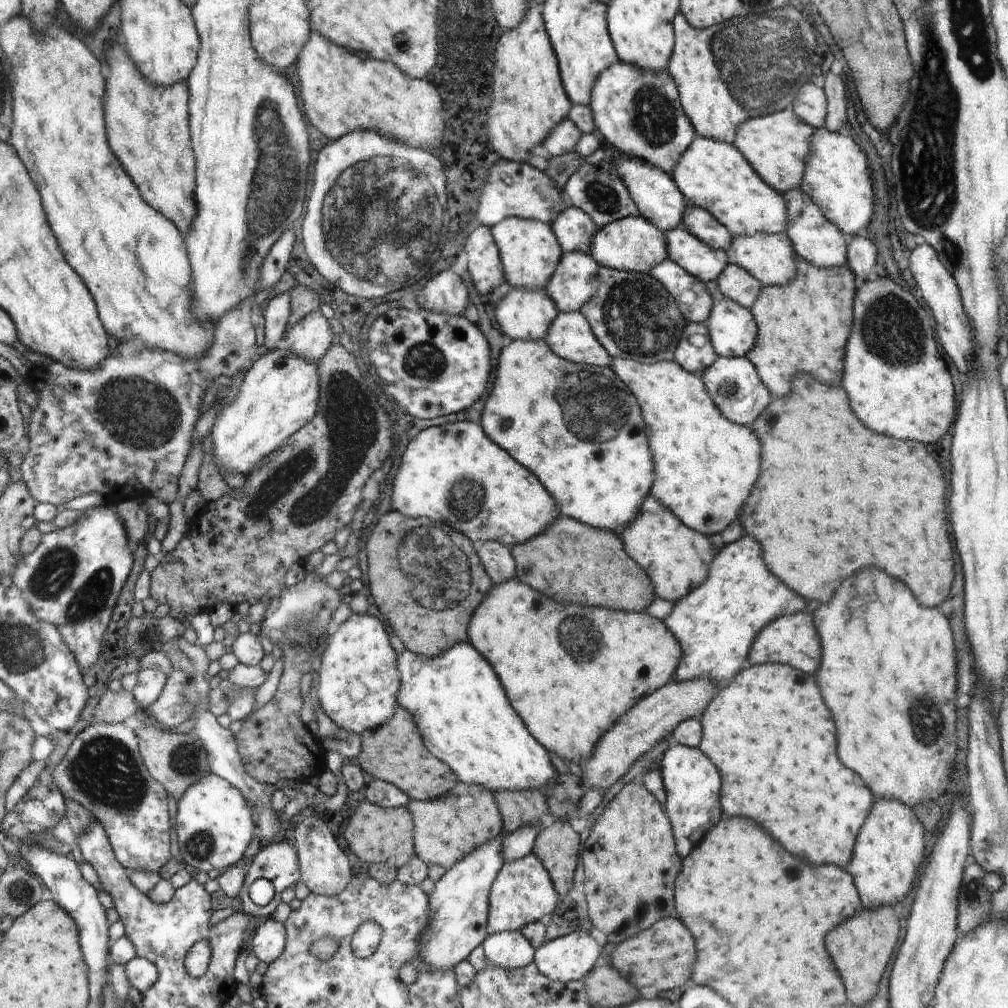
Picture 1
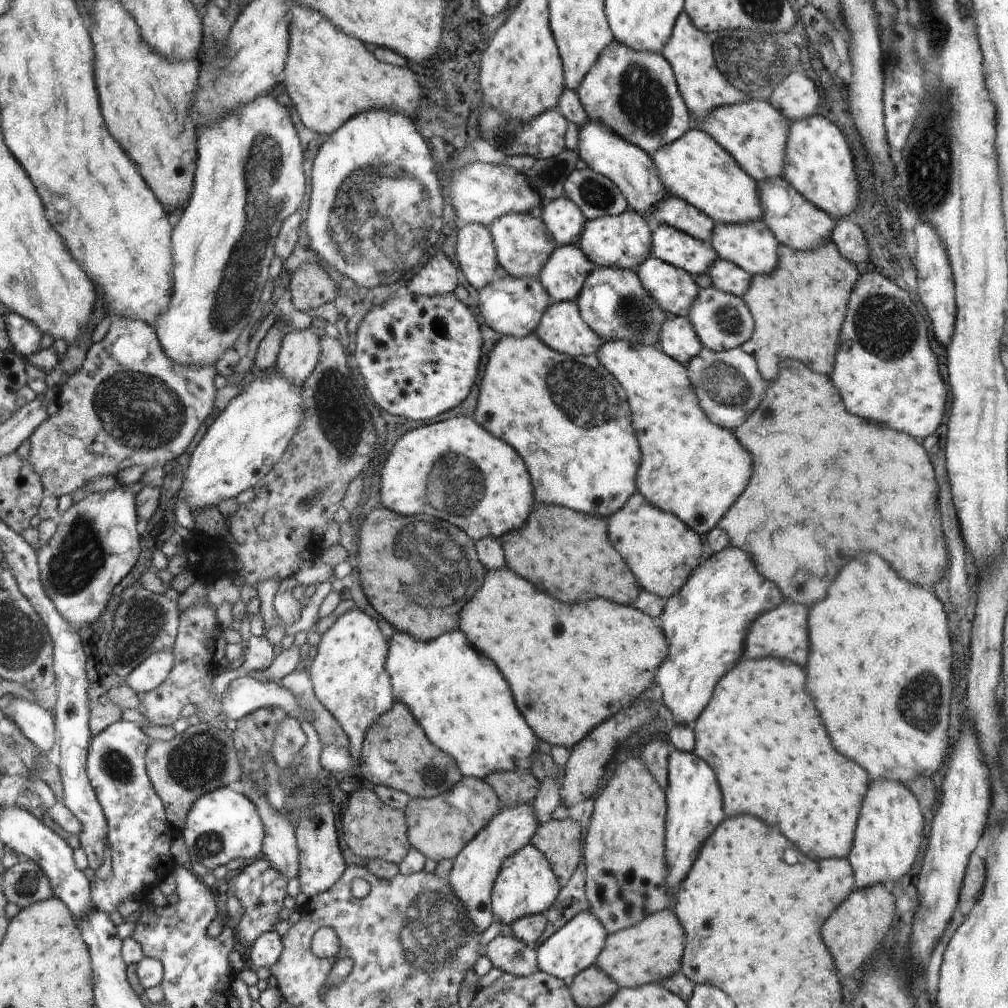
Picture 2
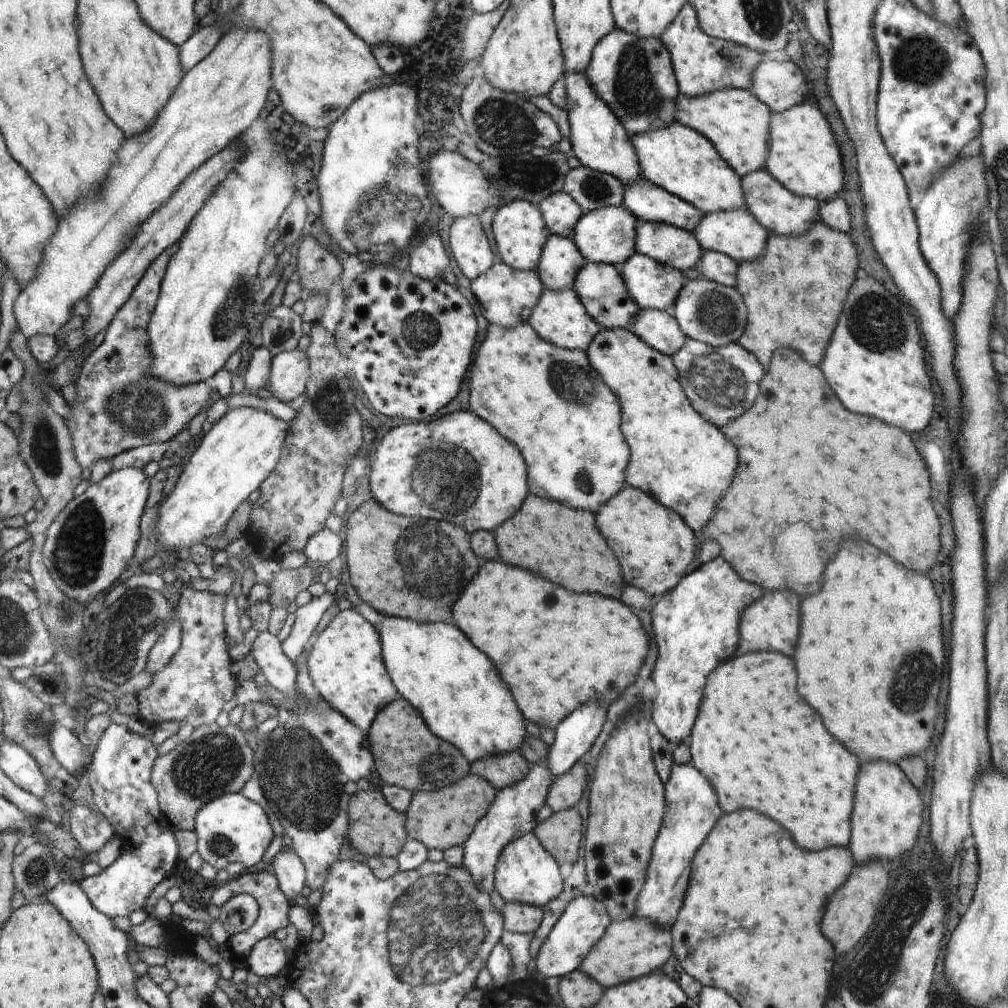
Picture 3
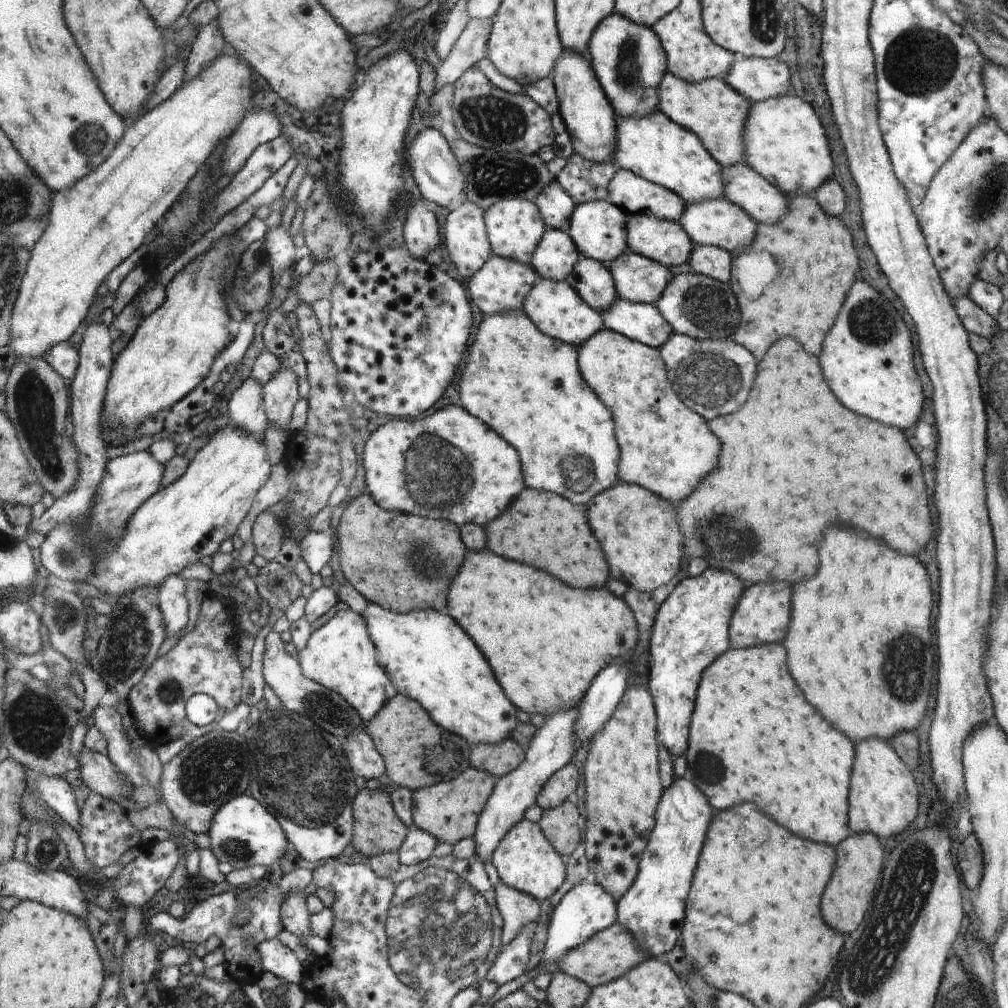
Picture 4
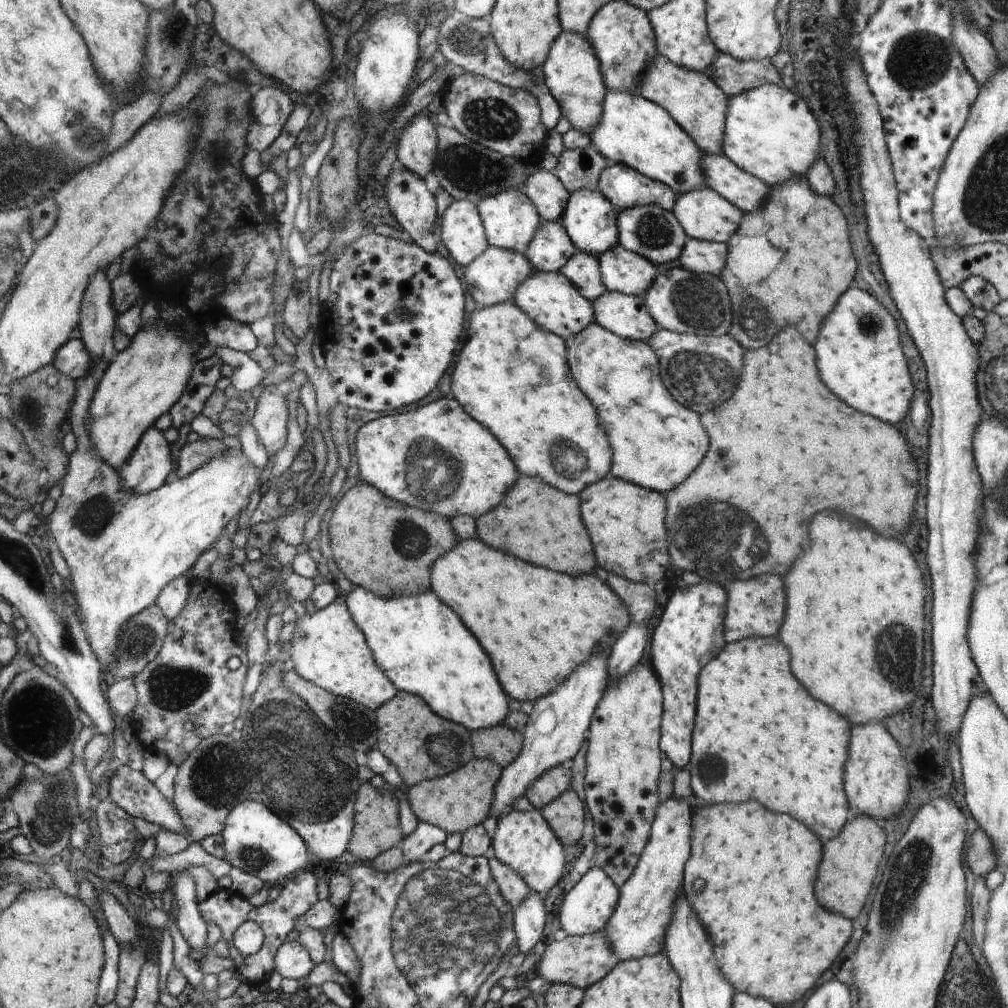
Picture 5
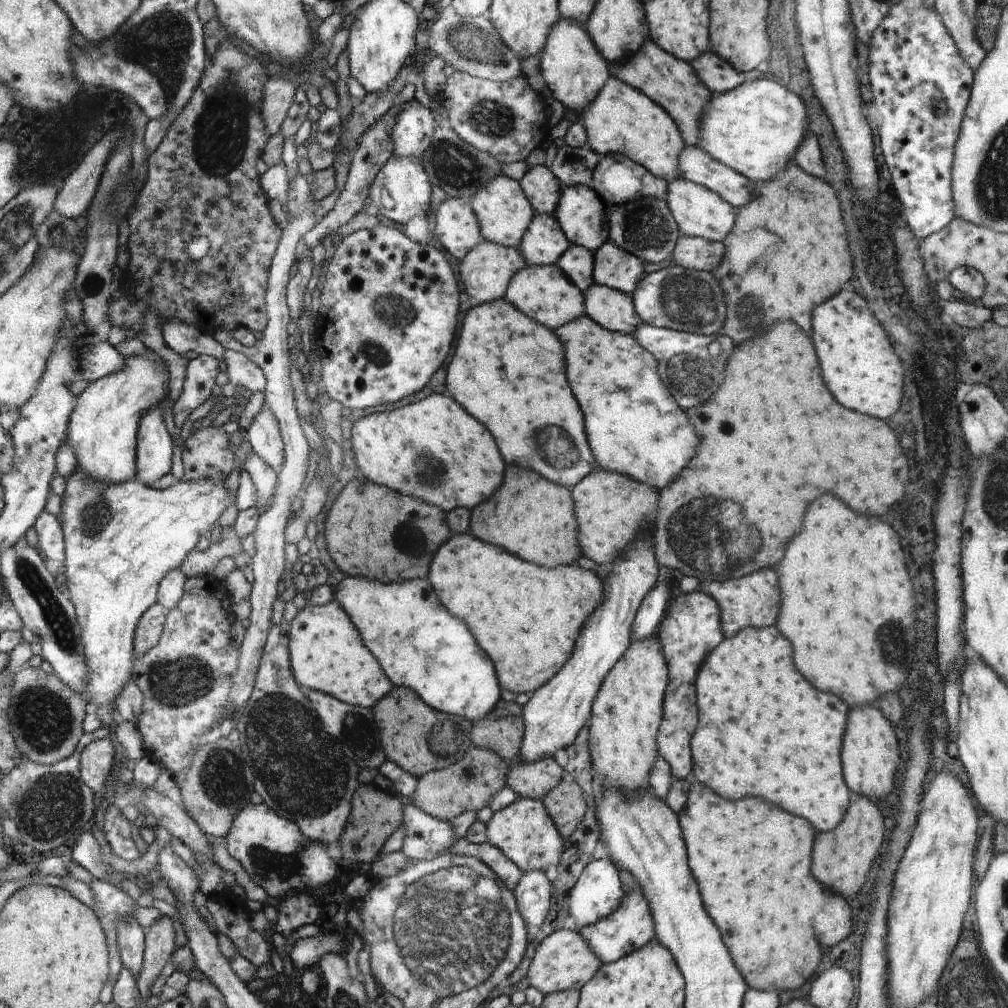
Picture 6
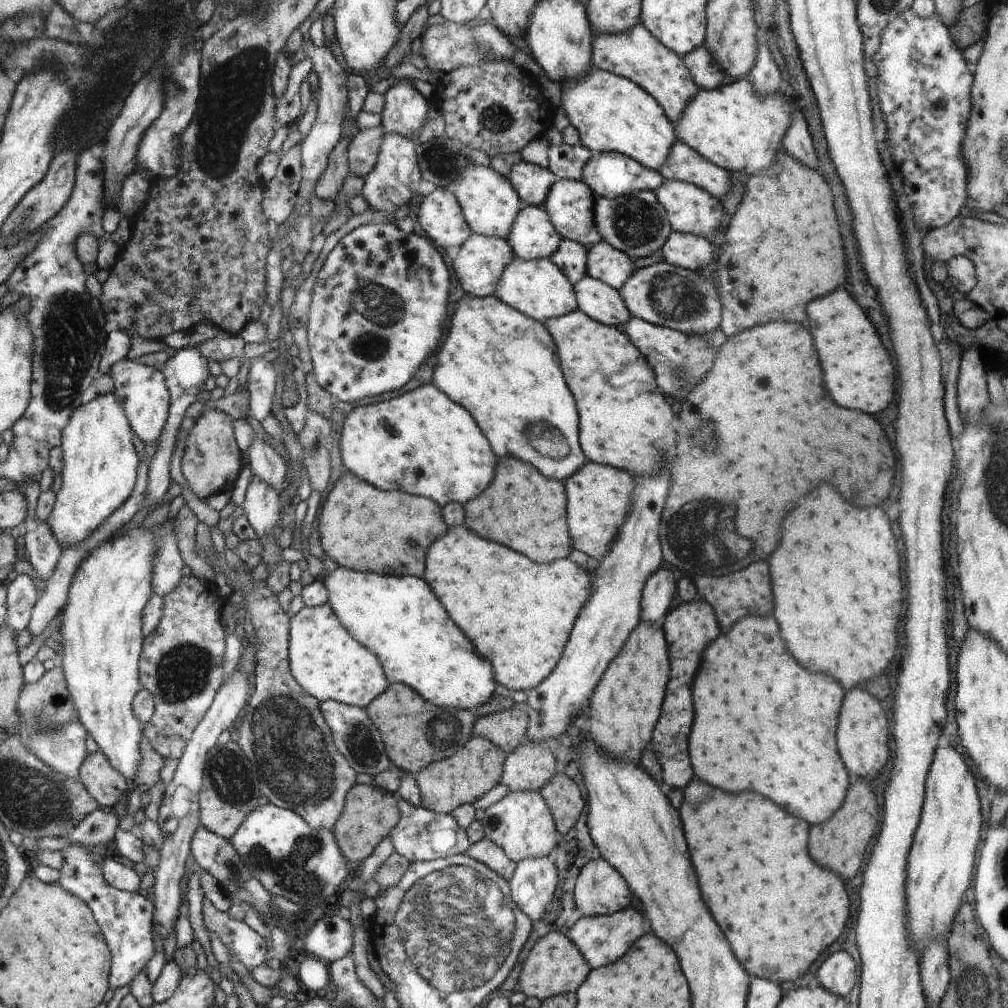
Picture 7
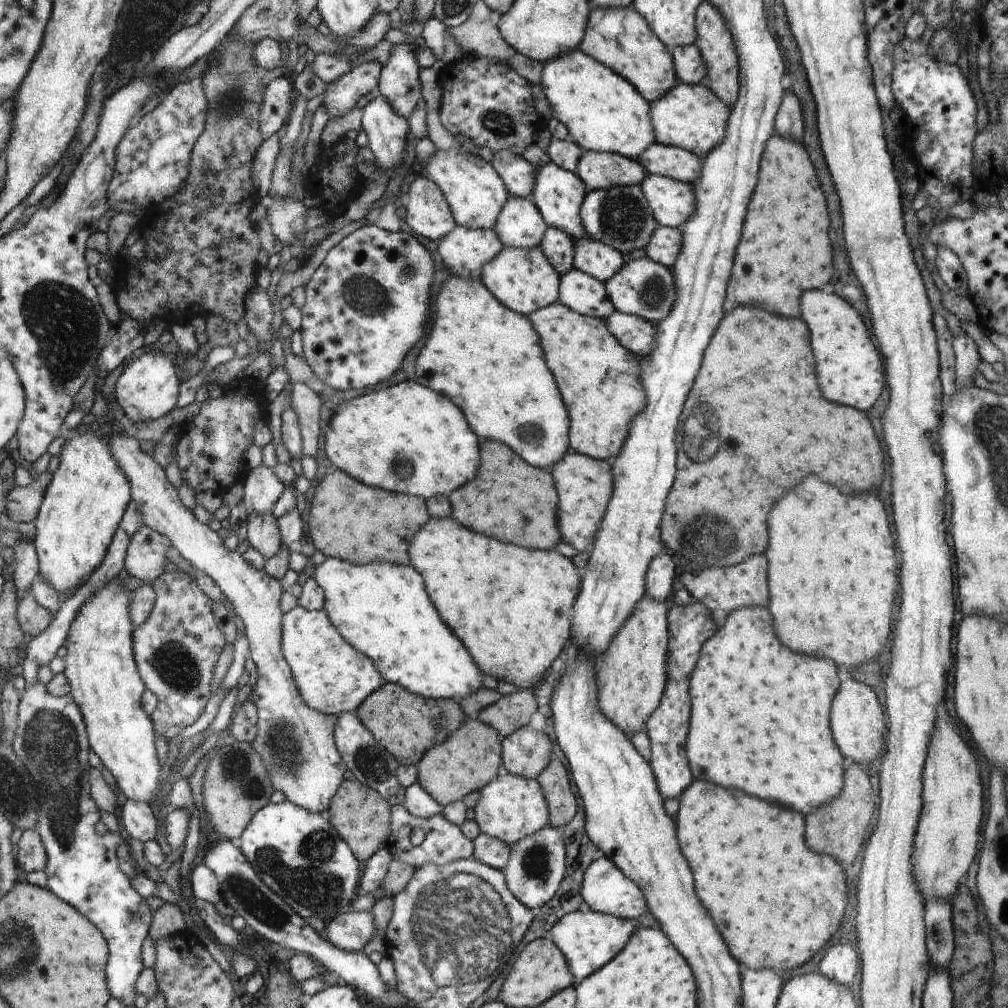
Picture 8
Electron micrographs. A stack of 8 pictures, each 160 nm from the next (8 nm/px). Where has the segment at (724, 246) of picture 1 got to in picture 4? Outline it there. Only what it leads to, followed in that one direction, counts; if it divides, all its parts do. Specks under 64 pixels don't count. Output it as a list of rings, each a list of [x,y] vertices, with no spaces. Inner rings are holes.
[[[618,168],[610,182],[607,201],[617,207],[623,207],[629,213],[656,215],[659,219],[677,223],[687,208],[675,191],[622,168]]]

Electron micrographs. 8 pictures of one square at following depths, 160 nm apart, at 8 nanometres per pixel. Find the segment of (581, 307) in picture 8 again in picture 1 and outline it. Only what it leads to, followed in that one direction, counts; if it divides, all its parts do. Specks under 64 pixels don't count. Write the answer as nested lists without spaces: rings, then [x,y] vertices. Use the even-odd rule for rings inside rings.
[[[690,323],[684,328],[684,334],[675,342],[677,344],[674,351],[673,360],[684,367],[684,370],[702,376],[706,370],[717,360],[718,352],[711,342],[711,335],[704,323]]]

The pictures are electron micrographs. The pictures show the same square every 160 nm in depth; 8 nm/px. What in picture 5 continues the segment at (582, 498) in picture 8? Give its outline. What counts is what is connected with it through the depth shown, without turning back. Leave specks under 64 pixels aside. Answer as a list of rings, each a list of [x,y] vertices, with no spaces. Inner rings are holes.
[[[608,475],[596,482],[596,486],[588,486],[578,498],[584,498],[584,522],[592,530],[592,542],[596,542],[602,568],[635,583],[646,583],[650,578],[654,582],[662,580],[671,563],[667,528],[664,528],[667,516],[664,493]]]

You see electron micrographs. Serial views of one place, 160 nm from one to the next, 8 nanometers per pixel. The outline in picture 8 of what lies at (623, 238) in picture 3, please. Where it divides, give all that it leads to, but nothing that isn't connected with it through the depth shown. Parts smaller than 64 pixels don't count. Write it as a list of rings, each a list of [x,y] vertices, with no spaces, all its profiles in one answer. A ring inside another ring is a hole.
[[[552,161],[543,167],[536,168],[536,172],[537,178],[531,199],[539,207],[547,225],[560,229],[577,240],[588,237],[585,233],[584,222],[581,221],[581,210],[586,200],[583,180],[580,180],[572,171],[557,167]]]

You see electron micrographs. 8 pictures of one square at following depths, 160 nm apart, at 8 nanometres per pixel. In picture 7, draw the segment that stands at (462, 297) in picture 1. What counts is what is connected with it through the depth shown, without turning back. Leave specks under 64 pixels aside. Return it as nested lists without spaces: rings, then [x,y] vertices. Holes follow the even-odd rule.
[[[386,133],[377,156],[376,166],[365,176],[361,195],[369,208],[390,213],[404,212],[414,196],[420,194],[420,171],[414,141],[399,134]]]

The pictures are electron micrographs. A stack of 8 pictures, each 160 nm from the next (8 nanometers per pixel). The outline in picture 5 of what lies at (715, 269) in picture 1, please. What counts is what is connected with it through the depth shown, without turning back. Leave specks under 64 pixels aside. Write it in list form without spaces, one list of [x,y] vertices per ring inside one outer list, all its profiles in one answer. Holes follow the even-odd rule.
[[[658,205],[635,206],[618,212],[620,245],[629,251],[642,255],[650,262],[668,264],[679,258],[688,241],[688,234],[673,211]]]

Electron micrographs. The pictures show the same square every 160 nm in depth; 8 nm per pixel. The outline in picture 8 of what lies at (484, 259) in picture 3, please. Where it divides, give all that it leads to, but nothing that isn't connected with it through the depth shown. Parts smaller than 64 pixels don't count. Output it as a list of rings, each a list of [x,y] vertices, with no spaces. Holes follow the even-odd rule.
[[[409,178],[404,187],[406,222],[416,234],[441,240],[458,226],[440,186],[432,179]]]

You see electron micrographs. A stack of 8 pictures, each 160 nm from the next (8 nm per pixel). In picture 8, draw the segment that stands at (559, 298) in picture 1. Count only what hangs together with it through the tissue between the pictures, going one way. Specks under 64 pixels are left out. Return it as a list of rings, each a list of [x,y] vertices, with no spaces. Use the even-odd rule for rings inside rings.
[[[510,195],[494,231],[504,248],[530,250],[540,248],[548,228],[542,212],[531,198]]]

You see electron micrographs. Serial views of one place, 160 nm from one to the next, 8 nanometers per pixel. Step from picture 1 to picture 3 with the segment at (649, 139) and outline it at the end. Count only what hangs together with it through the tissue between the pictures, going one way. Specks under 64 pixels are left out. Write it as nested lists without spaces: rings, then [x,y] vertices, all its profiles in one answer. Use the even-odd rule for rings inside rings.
[[[615,27],[610,34],[603,36],[592,51],[591,61],[585,70],[585,75],[592,88],[603,99],[612,114],[624,123],[629,136],[643,135],[676,121],[676,104],[680,97],[679,83],[675,77],[674,63],[671,61],[670,51],[660,38],[643,39],[635,34]]]

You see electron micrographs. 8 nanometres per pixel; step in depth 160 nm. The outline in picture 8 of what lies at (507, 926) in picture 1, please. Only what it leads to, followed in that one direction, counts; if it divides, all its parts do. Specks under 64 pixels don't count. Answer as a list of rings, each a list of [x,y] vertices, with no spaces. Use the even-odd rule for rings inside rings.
[[[501,767],[499,776],[479,791],[480,800],[473,806],[475,821],[482,833],[501,840],[508,846],[516,845],[524,837],[532,837],[550,825],[547,802],[537,779],[516,776]]]

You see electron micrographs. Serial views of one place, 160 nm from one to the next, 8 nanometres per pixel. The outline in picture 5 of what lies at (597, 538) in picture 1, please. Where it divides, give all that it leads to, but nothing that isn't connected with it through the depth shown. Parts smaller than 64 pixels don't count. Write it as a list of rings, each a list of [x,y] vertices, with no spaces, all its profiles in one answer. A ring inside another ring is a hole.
[[[520,474],[516,486],[508,492],[508,502],[504,498],[502,504],[495,506],[490,513],[475,518],[475,522],[478,538],[496,550],[504,550],[504,554],[514,554],[536,566],[572,576],[590,574],[596,568],[592,542],[580,518],[580,500],[544,484],[540,477]]]

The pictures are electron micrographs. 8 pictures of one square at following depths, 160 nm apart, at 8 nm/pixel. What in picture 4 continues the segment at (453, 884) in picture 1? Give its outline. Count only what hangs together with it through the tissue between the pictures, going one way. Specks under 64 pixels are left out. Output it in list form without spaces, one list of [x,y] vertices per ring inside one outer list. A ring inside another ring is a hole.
[[[577,706],[546,717],[546,722],[538,728],[527,746],[527,760],[512,773],[498,778],[487,806],[479,818],[475,830],[475,854],[483,863],[492,861],[495,850],[509,831],[526,818],[525,814],[536,804],[540,792],[548,780],[574,758],[575,722],[578,721]]]

